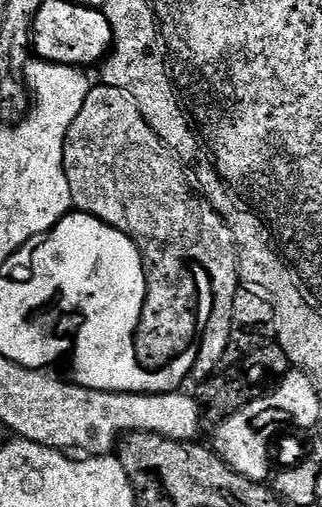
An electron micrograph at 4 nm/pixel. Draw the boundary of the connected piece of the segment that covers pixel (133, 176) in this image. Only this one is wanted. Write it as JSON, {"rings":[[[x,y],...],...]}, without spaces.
{"rings":[[[101,84],[91,85],[80,112],[72,120],[66,133],[62,167],[68,176],[68,188],[72,192],[72,198],[78,198],[78,206],[94,210],[94,214],[106,218],[106,222],[114,222],[114,226],[122,226],[122,230],[131,230],[134,234],[143,234],[146,238],[158,238],[158,232],[162,234],[166,230],[172,230],[172,224],[182,226],[184,252],[192,256],[195,262],[204,264],[204,272],[208,272],[212,284],[212,312],[201,327],[198,357],[194,359],[190,378],[201,380],[211,377],[217,371],[214,369],[217,368],[218,361],[225,356],[226,349],[231,349],[232,346],[232,300],[240,289],[238,255],[226,221],[214,211],[213,206],[199,197],[177,157],[158,139],[156,132],[144,120],[144,116],[128,96],[128,92],[120,88]]]}

